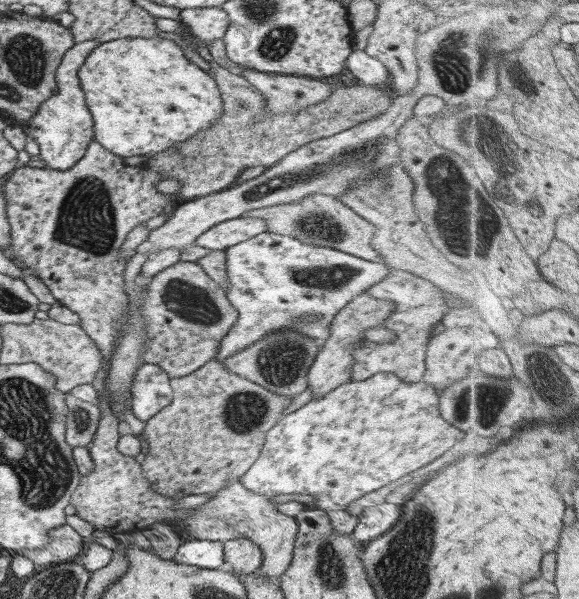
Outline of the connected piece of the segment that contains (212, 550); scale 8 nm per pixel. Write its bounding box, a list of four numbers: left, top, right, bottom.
[173,539,224,569]

